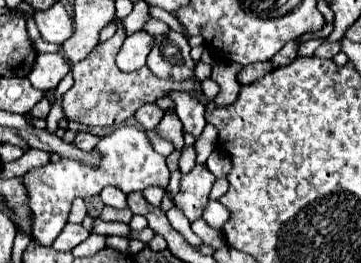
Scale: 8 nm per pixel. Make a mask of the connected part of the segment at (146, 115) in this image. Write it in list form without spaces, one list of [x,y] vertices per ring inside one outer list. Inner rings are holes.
[[[148,103],[148,105],[142,105],[142,107],[136,111],[134,117],[136,117],[136,121],[148,131],[148,129],[154,129],[154,127],[162,121],[164,111],[162,111],[158,105]]]

